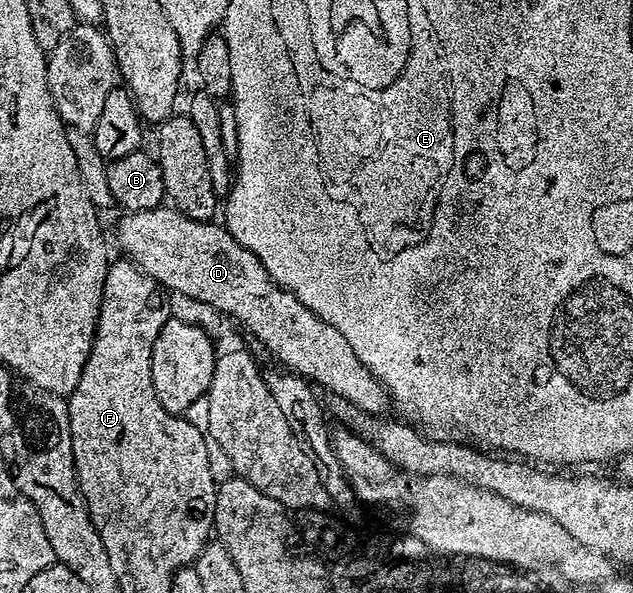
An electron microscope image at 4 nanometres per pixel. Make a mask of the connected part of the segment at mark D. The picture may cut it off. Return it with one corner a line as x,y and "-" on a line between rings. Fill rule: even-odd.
173,206
126,212
123,217
118,224
118,244
126,251
125,259
135,264
144,275
153,278
163,289
188,294
188,298
206,302
223,317
231,316
236,323
243,324
279,360
275,361
283,369
295,372
319,389
327,388
325,391
329,395
339,396
352,404
363,403
364,365
352,346
348,346
348,338
344,338
344,334
340,334
336,326
312,314
312,310
308,310
304,302
297,300
293,294
272,280
256,254
240,246
240,242
236,242
236,238
232,238
232,234
221,223
193,220

